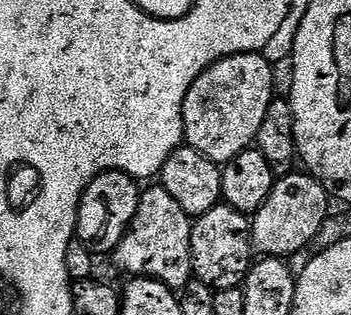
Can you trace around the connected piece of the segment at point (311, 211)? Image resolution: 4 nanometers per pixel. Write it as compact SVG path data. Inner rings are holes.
M292 172L284 174L276 181L271 189L271 195L261 204L261 208L251 218L251 249L256 255L264 258L290 259L290 254L299 254L306 246L314 243L317 232L321 232L321 224L329 217L329 195L324 186L317 179L306 172Z

